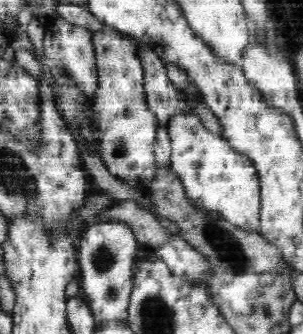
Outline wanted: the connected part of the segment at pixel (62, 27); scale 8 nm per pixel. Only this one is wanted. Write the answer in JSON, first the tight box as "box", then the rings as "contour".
{"box":[43,17,98,96],"contour":[[[62,17],[45,25],[43,43],[47,62],[66,65],[86,95],[90,96],[94,96],[98,88],[95,39],[90,30],[73,26]]]}

